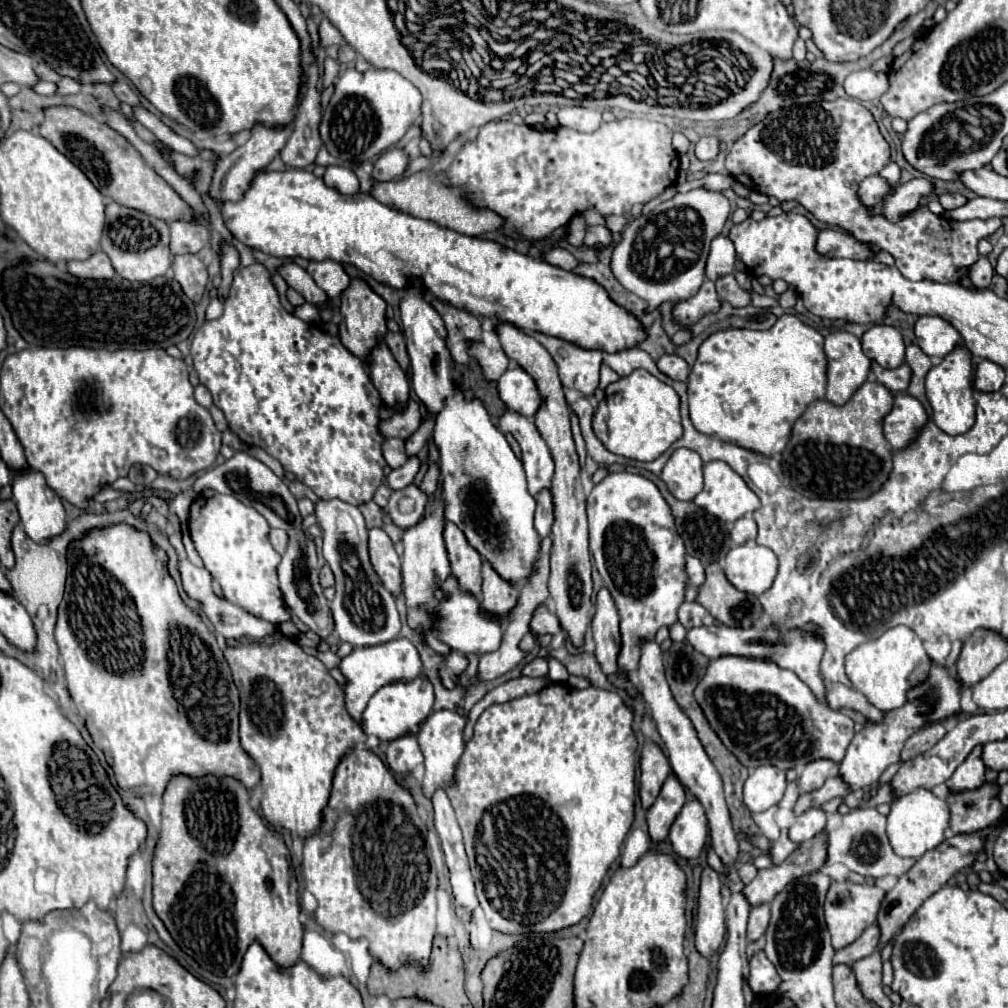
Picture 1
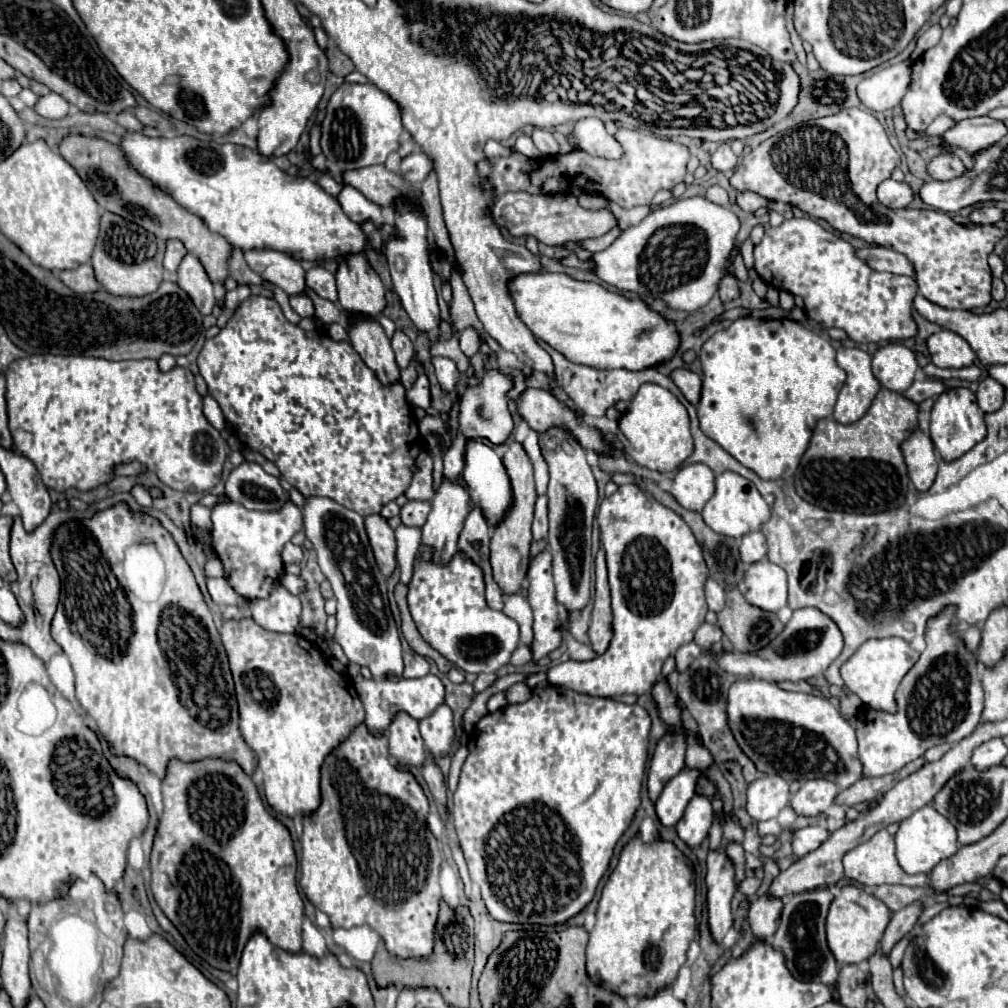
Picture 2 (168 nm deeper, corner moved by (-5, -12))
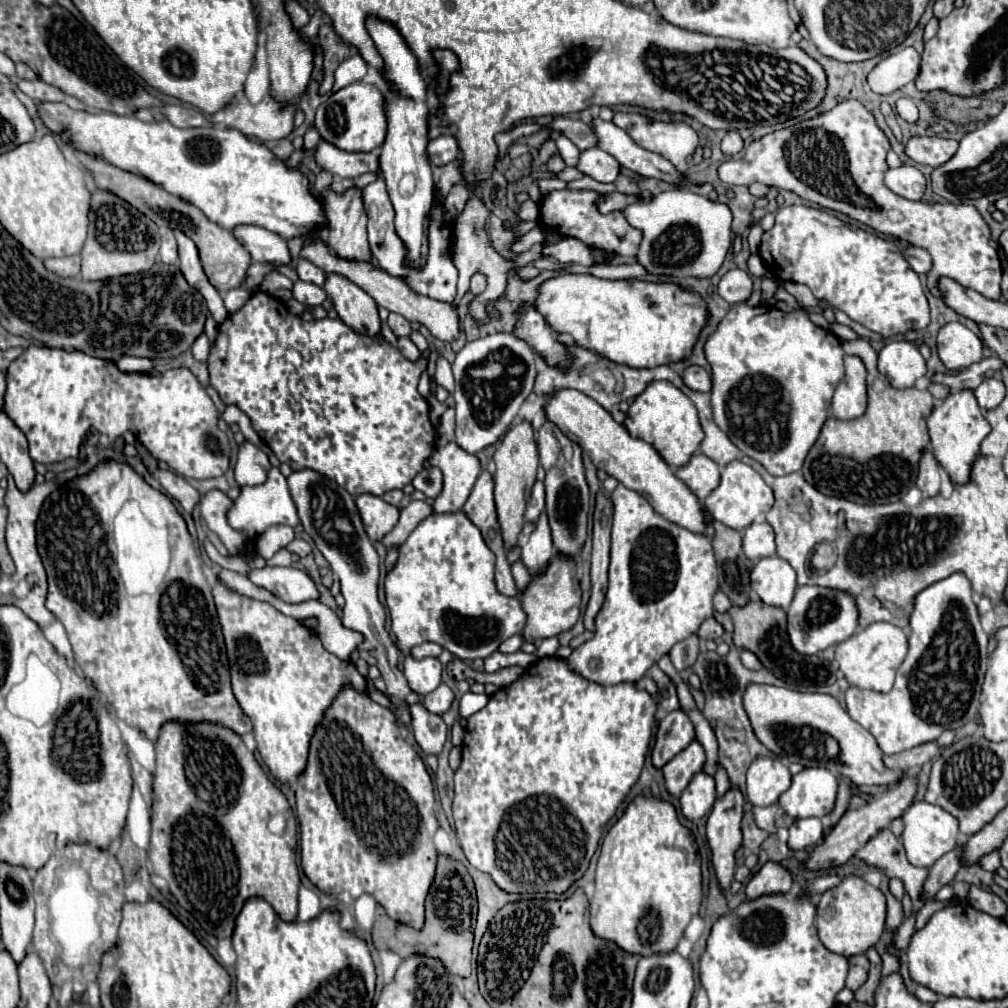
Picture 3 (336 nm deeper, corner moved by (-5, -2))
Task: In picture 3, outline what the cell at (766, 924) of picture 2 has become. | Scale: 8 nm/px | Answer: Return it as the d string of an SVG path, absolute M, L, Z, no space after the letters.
M768 861L748 881L746 897L756 899L756 897L768 895L768 893L790 893L790 889L792 889L790 873L780 863Z

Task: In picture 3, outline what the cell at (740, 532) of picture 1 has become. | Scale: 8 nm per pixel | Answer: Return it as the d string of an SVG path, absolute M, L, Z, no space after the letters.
M766 521L752 523L742 537L742 547L748 559L758 561L764 557L776 555L776 543L774 543L774 529Z

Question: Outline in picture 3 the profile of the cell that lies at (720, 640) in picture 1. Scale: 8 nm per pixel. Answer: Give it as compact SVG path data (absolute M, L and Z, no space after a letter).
M800 585L792 605L788 607L790 643L800 655L814 655L854 635L858 629L858 615L860 613L856 613L856 601L852 601L850 593L818 585Z

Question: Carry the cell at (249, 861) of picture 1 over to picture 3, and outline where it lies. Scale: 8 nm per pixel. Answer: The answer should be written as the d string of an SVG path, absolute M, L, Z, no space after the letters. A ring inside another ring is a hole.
M166 721L160 729L158 741L156 741L156 773L154 773L154 801L152 801L152 841L148 849L148 859L152 863L152 869L156 875L164 877L170 883L172 895L178 899L178 903L184 909L196 911L198 921L206 931L214 937L230 937L234 931L234 921L236 915L240 913L244 901L248 897L264 897L274 911L284 919L284 921L294 921L298 913L298 887L300 887L300 875L296 867L296 841L298 841L298 829L296 829L296 819L290 809L288 799L284 793L268 779L256 757L246 749L242 743L242 737L238 733L232 733L232 729L224 729L224 725L212 725L210 721L200 721L200 723L178 723L178 721ZM270 821L284 821L284 827L280 833L274 833L270 829Z

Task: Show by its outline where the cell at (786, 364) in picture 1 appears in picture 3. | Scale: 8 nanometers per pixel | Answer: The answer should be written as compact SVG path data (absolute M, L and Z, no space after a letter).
M742 303L732 305L718 329L710 335L704 351L712 365L714 423L742 453L762 463L770 475L800 471L808 449L820 437L824 421L832 417L830 401L844 377L842 341L832 331L816 327L802 311L784 313L776 307L750 307Z

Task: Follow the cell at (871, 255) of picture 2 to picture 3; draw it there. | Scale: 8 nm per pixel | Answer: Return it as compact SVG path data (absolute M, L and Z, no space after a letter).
M910 247L910 249L904 249L904 257L906 261L910 263L910 267L916 271L916 273L928 273L932 269L932 257L926 249L922 247Z

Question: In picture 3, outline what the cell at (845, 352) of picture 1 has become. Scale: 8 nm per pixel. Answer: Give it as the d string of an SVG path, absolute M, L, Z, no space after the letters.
M846 355L846 377L834 391L832 397L832 415L842 421L852 421L864 415L866 411L866 369L858 357Z

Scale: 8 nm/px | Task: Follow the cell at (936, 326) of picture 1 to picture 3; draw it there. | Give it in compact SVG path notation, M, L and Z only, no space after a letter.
M948 323L938 333L938 355L946 369L960 371L982 359L982 341L962 323Z

